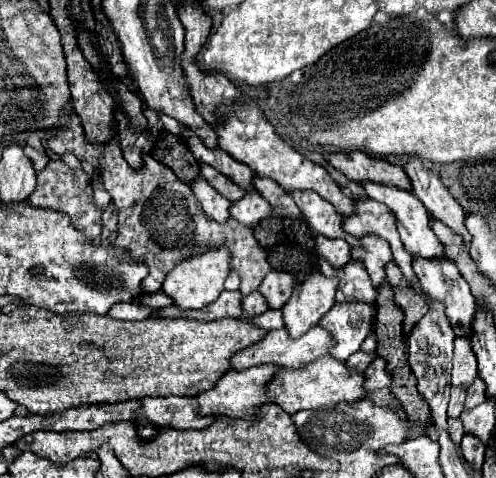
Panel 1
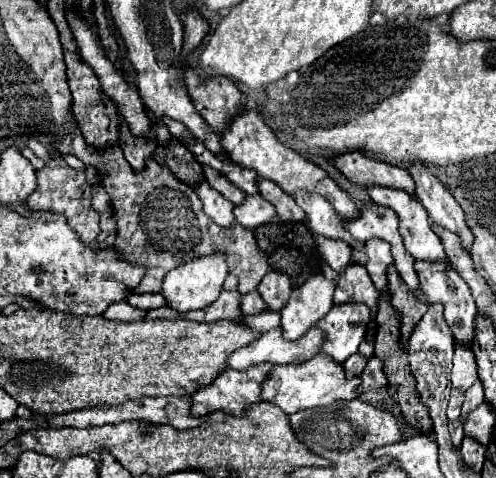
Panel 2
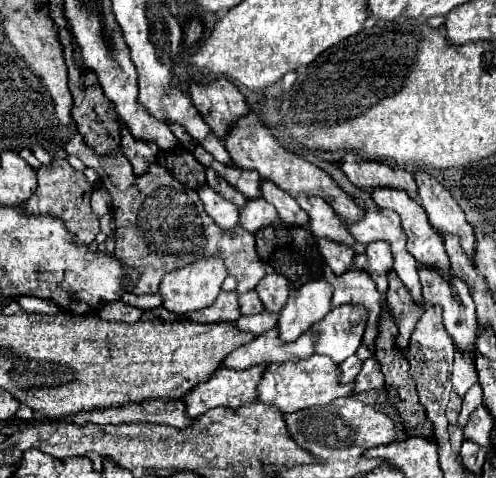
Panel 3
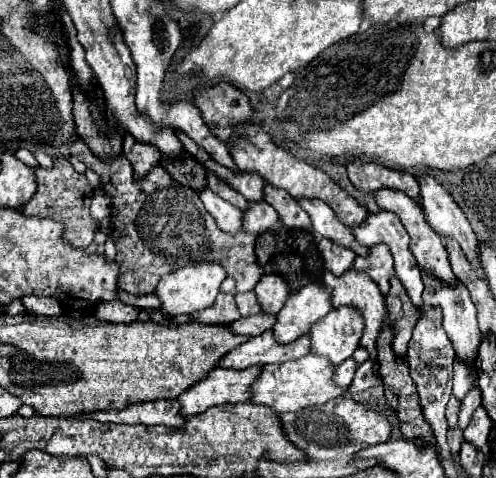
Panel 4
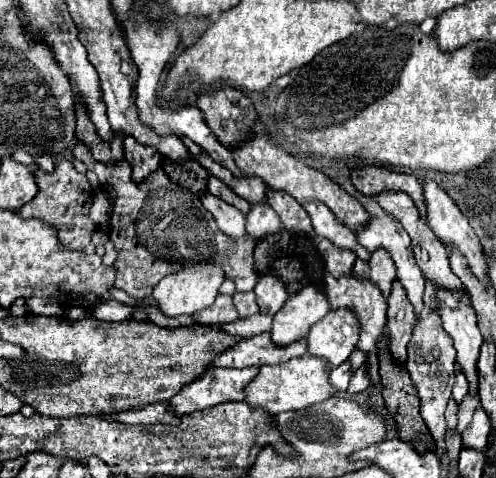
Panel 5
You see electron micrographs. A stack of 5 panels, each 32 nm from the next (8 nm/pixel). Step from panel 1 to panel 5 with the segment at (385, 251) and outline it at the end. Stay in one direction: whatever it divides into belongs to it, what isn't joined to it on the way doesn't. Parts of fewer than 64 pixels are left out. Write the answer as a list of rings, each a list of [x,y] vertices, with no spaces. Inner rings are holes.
[[[374,252],[368,260],[370,266],[370,280],[380,288],[382,296],[388,298],[390,290],[392,290],[392,282],[396,280],[396,268],[392,264],[392,258],[388,256],[388,252]]]

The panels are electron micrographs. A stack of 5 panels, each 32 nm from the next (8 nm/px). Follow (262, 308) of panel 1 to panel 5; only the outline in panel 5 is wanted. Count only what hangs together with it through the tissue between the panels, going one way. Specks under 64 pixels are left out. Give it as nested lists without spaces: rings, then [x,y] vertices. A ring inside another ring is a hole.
[[[236,292],[234,294],[234,306],[238,310],[238,314],[244,316],[252,316],[258,312],[258,304],[256,304],[256,296],[254,292]]]

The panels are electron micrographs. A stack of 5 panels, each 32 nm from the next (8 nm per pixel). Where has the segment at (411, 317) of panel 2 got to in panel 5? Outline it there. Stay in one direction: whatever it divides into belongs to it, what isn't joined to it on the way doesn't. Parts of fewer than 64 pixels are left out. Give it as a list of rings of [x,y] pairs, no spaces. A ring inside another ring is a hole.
[[[400,282],[392,286],[392,294],[386,300],[388,302],[388,334],[390,334],[390,354],[398,364],[406,362],[406,346],[410,342],[416,314],[412,312],[412,304],[408,304],[408,298],[404,296],[404,288],[400,288]]]

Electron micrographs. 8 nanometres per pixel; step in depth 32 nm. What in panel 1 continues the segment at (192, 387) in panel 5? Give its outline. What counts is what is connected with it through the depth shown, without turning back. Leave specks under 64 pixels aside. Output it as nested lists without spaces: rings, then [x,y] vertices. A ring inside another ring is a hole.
[[[260,364],[248,370],[228,370],[210,390],[204,390],[196,396],[198,400],[198,414],[200,416],[212,416],[212,414],[224,414],[232,418],[252,418],[254,408],[270,402],[264,394],[266,382],[274,376],[276,366],[274,364]]]

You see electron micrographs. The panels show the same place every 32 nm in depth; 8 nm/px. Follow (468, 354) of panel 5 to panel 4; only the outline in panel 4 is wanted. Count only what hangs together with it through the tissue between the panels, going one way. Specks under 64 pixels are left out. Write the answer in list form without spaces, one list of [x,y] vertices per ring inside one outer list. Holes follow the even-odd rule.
[[[422,274],[424,280],[424,306],[438,306],[442,310],[444,316],[444,330],[450,336],[454,350],[458,354],[458,360],[464,362],[468,366],[468,370],[474,370],[474,362],[476,362],[476,354],[478,354],[478,346],[480,346],[480,330],[478,330],[478,322],[476,322],[476,308],[468,296],[468,288],[464,288],[460,284],[460,288],[444,288],[444,284],[436,284],[436,280],[428,280],[428,276]]]

